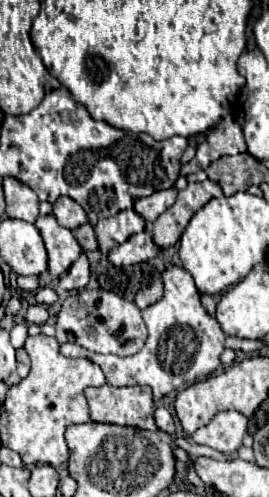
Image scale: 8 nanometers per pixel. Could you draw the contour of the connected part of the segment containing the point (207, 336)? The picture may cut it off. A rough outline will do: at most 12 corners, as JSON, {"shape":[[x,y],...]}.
{"shape":[[187,270],[163,272],[145,346],[121,358],[63,344],[115,388],[153,400],[221,366],[221,326]]}

